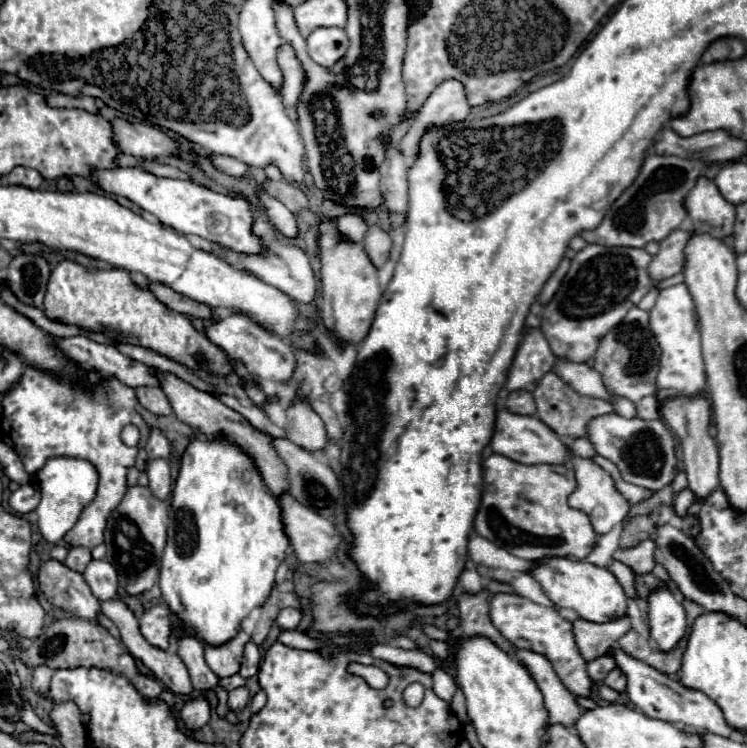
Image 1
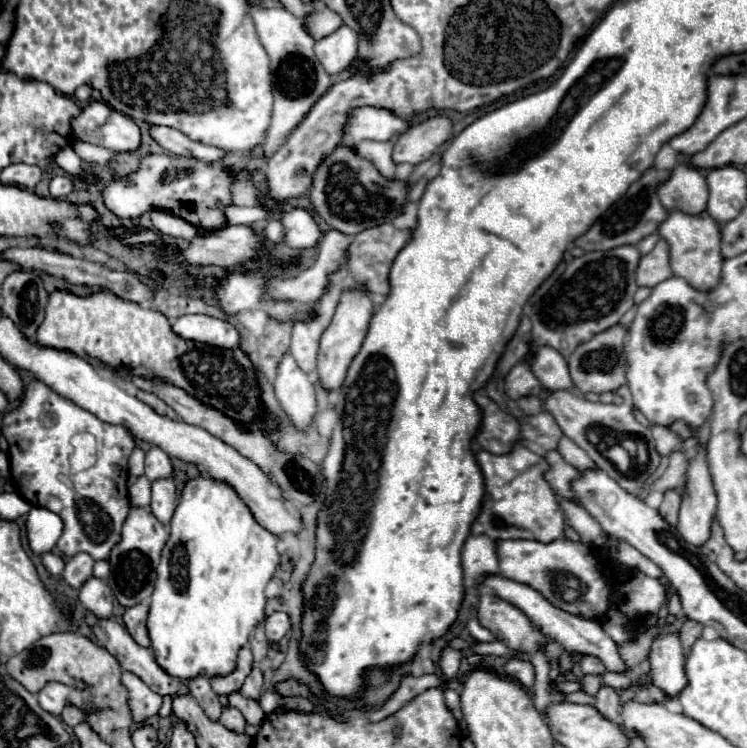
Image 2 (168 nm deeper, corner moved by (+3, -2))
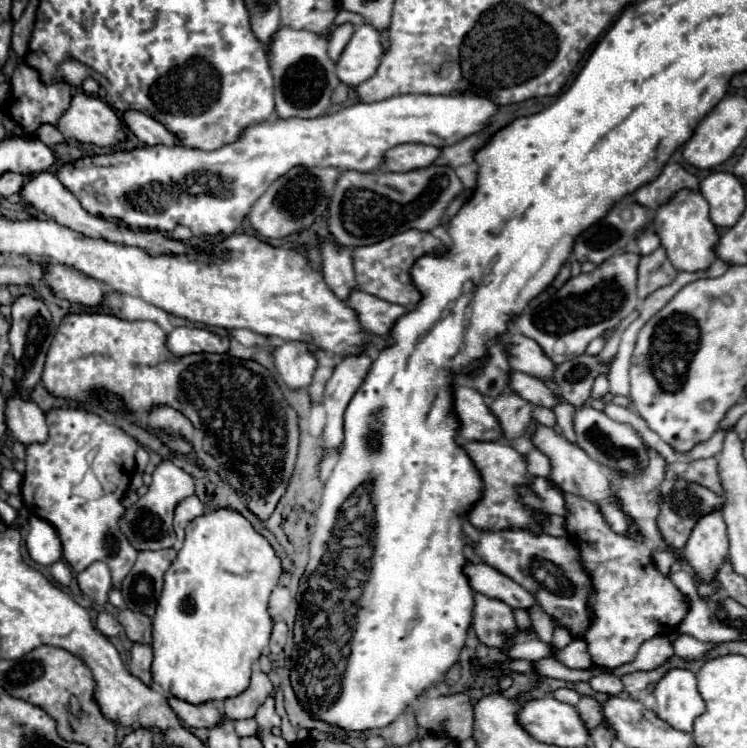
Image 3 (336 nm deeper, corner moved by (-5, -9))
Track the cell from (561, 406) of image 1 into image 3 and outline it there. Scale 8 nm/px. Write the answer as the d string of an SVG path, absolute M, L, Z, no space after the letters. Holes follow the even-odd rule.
M600 374L592 386L592 398L602 398L606 392L608 392L608 378L606 374Z

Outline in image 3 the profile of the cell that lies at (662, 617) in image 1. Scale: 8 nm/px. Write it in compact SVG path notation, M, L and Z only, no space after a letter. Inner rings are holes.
M674 668L656 686L656 714L672 728L692 732L694 720L704 714L704 700L696 688L696 676L690 670Z

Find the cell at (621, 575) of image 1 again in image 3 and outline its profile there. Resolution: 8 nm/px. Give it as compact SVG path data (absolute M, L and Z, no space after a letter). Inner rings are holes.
M680 634L678 640L674 642L674 652L676 656L680 656L682 660L686 662L692 662L692 660L698 660L702 658L708 650L712 650L716 644L712 642L700 642L688 634Z

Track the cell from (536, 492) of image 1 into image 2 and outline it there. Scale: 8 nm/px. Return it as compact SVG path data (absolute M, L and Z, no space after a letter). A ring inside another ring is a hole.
M516 445L508 455L492 455L486 451L476 453L476 461L482 469L486 493L482 511L472 525L472 535L488 535L492 541L504 539L532 539L552 543L564 537L568 521L554 495L550 483L544 479L550 469L542 455L532 453L524 445Z

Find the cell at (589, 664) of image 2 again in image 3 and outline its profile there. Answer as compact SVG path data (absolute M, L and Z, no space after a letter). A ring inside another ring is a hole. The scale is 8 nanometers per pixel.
M600 674L600 676L592 678L590 686L592 686L592 690L608 694L608 696L620 696L624 690L622 680L618 676L612 676L612 674Z

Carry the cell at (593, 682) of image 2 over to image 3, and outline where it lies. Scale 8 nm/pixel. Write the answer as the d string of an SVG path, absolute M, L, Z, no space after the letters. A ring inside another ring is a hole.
M584 696L578 704L576 704L576 710L580 714L580 718L584 720L588 732L592 732L596 726L602 724L604 716L602 716L602 708L600 708L600 702L596 702L594 698L590 696Z

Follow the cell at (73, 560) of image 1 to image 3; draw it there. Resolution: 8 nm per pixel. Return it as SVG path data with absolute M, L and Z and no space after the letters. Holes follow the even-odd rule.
M102 562L92 564L90 568L86 568L84 572L78 574L78 586L96 604L102 604L102 606L108 604L108 592L112 588L112 578L110 578L108 566Z

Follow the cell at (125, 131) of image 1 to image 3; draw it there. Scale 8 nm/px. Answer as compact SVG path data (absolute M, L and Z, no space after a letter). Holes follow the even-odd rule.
M84 92L72 96L68 110L58 118L58 130L66 138L96 146L114 146L124 140L122 122L114 110L98 96Z

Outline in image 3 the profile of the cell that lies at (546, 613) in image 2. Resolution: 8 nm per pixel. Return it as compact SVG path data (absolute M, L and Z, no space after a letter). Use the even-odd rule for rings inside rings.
M466 562L464 574L468 576L470 588L474 592L502 600L510 608L526 610L532 604L536 604L536 600L534 600L534 596L530 596L530 592L526 592L520 584L514 584L514 580L510 580L508 576L502 576L496 568L490 568L484 562L480 562L480 564Z

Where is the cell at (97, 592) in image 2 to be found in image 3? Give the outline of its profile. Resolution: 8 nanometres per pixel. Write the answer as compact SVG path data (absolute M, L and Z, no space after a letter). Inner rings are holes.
M100 612L98 614L98 620L96 620L96 628L100 634L104 634L106 638L112 638L112 636L118 636L122 632L122 626L118 624L118 620L108 614L108 612Z

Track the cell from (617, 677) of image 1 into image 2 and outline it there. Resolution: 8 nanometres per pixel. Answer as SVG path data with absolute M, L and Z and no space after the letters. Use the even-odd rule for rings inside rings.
M600 687L596 693L596 705L594 705L604 717L610 717L612 721L618 721L618 707L620 707L620 695L612 687Z

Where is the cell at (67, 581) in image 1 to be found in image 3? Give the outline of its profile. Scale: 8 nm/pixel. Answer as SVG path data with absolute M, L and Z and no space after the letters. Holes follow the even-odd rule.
M170 696L168 700L170 700L170 706L174 708L174 712L178 712L180 720L192 728L208 728L210 730L224 722L224 714L218 710L218 704L214 704L214 702L194 706L194 704L186 704L174 696Z

